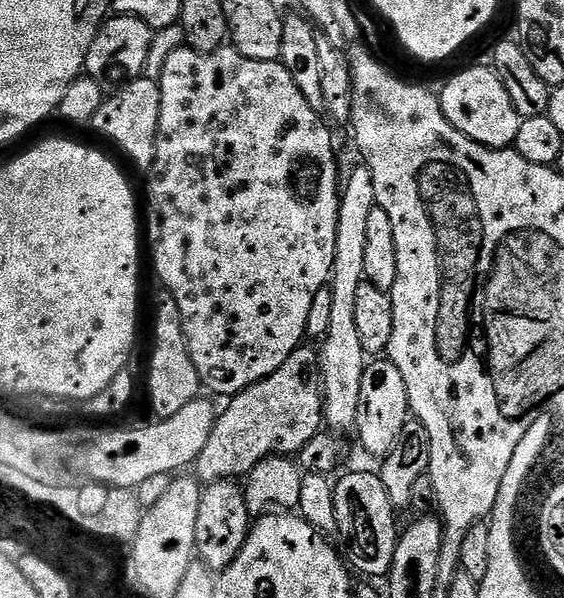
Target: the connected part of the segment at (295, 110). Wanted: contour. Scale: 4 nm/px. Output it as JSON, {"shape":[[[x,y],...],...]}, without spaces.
{"shape":[[[185,45],[176,49],[176,53],[172,53],[172,57],[168,57],[168,62],[164,65],[162,76],[158,78],[158,88],[160,89],[160,125],[156,133],[156,157],[154,164],[148,169],[150,180],[146,183],[146,191],[150,194],[150,203],[154,206],[159,221],[162,222],[162,240],[154,247],[154,271],[158,274],[159,281],[166,286],[163,287],[165,294],[173,297],[176,301],[176,309],[180,309],[188,353],[192,357],[192,365],[196,365],[199,384],[205,390],[207,387],[211,391],[211,393],[209,392],[211,396],[226,395],[225,397],[233,397],[251,387],[256,381],[276,373],[276,369],[280,369],[280,365],[284,365],[284,361],[288,361],[288,357],[307,338],[308,313],[312,310],[312,301],[316,298],[316,293],[320,293],[320,289],[329,284],[330,270],[336,257],[336,221],[338,220],[338,197],[340,194],[338,163],[334,160],[334,139],[330,136],[331,128],[328,126],[327,120],[316,109],[312,109],[312,105],[304,97],[304,93],[300,93],[296,81],[292,81],[292,73],[288,73],[288,69],[284,69],[282,62],[273,63],[272,61],[245,59],[233,45],[223,45],[216,51],[194,51]]]}

